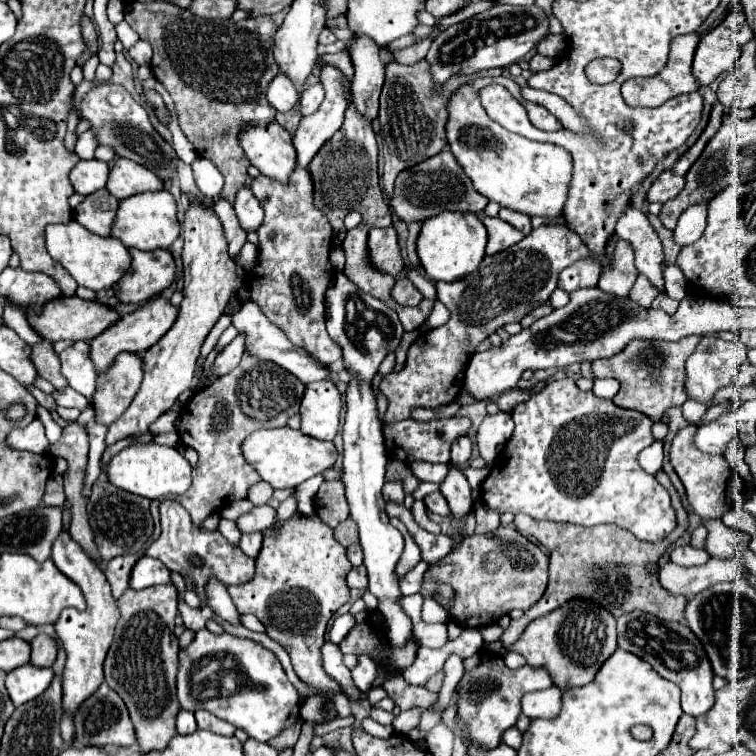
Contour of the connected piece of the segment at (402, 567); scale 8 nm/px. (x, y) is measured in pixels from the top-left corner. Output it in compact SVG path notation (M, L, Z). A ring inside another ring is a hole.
M392 519L392 525L394 525L394 527L398 527L398 529L402 531L404 539L406 539L404 553L402 553L402 557L400 557L398 565L396 565L396 571L398 571L398 575L402 577L402 575L406 575L410 569L414 569L414 567L416 567L416 563L418 563L422 557L420 557L420 547L416 545L414 537L408 533L408 529L404 527L404 523L402 523L400 519Z

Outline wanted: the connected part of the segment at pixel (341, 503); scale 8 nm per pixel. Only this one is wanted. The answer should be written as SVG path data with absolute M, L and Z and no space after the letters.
M324 481L316 493L314 509L318 517L332 529L348 519L348 501L344 491L342 481Z

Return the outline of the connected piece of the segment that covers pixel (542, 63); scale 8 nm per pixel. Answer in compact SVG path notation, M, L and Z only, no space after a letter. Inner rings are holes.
M534 55L534 59L530 61L530 67L532 67L534 73L538 73L538 71L548 71L552 65L554 65L554 59L546 59L546 57L542 57L542 55Z

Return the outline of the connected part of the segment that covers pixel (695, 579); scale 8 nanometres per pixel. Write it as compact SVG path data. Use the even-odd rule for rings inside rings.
M736 555L732 561L712 557L706 565L700 567L680 567L674 563L666 563L658 575L660 575L660 585L668 593L690 599L696 593L708 589L710 585L740 579L742 569L746 569L744 561L740 555Z

